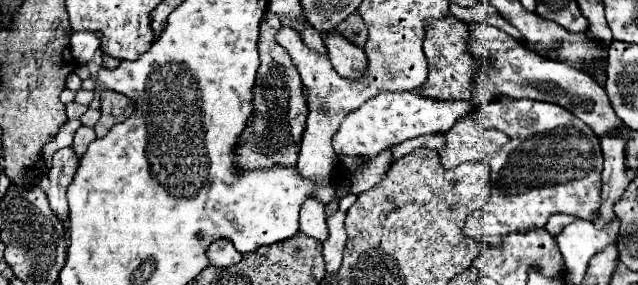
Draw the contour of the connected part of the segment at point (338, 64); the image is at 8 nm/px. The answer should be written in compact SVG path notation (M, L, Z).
M322 33L322 39L328 49L328 57L332 61L332 67L336 69L336 73L340 77L358 79L360 75L364 75L368 59L366 59L364 51L360 51L360 47L354 47L350 41L346 41L340 35Z

